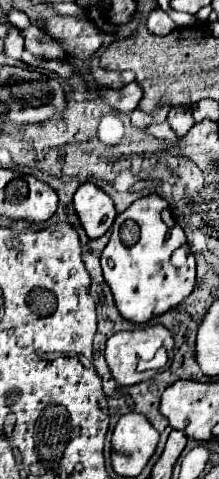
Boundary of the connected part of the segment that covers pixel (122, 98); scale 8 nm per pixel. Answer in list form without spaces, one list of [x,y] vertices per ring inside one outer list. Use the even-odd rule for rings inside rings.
[[[134,81],[134,83],[128,83],[124,89],[120,89],[120,91],[108,91],[108,89],[98,89],[100,91],[100,95],[102,95],[102,99],[110,105],[110,107],[114,107],[114,109],[118,109],[118,111],[122,111],[122,113],[130,113],[130,111],[134,111],[136,107],[138,107],[138,103],[140,103],[140,99],[142,99],[142,87]]]

